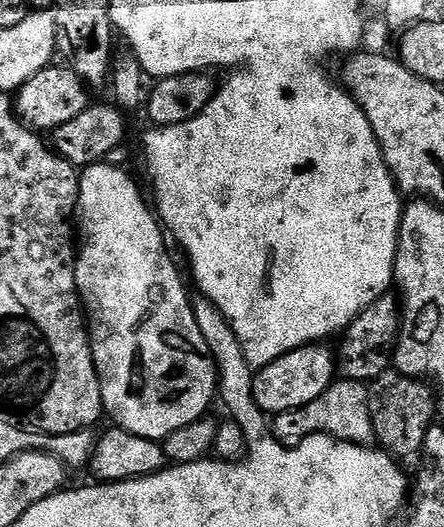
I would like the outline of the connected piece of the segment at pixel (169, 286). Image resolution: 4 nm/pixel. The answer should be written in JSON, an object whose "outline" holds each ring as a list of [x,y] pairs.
{"outline":[[[110,161],[94,163],[91,167],[81,172],[78,180],[78,209],[76,212],[76,227],[80,232],[80,242],[76,247],[74,260],[74,272],[76,273],[76,285],[78,286],[78,298],[81,299],[84,308],[88,330],[90,332],[90,348],[94,358],[94,367],[98,371],[98,380],[102,390],[102,406],[107,416],[114,418],[113,422],[122,430],[132,433],[141,439],[153,439],[161,441],[167,439],[176,429],[184,429],[184,425],[192,425],[196,420],[203,418],[210,407],[210,402],[215,402],[218,389],[218,370],[214,364],[214,358],[210,356],[208,345],[204,345],[204,336],[200,333],[200,325],[196,325],[194,316],[194,304],[192,295],[186,292],[182,284],[182,275],[174,264],[172,256],[166,252],[166,239],[164,228],[151,204],[142,196],[138,183],[126,171],[113,167]]]}

